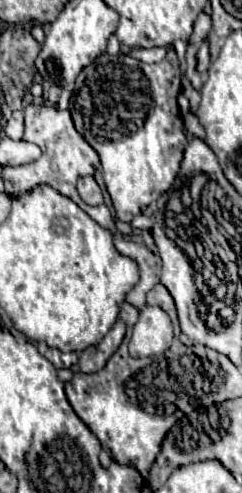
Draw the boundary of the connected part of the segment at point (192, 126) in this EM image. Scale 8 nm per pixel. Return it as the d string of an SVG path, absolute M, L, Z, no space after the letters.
M191 111L183 114L183 123L186 126L186 130L190 132L190 134L194 134L194 136L198 136L198 138L204 138L206 134L204 134L204 128L202 128L202 124L198 122L198 118L196 118L196 114L193 114Z

